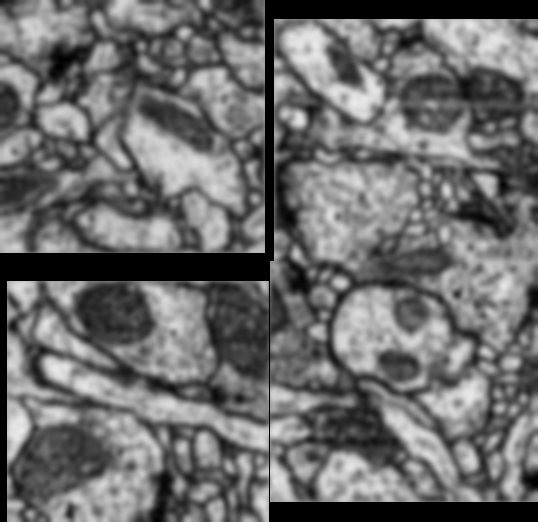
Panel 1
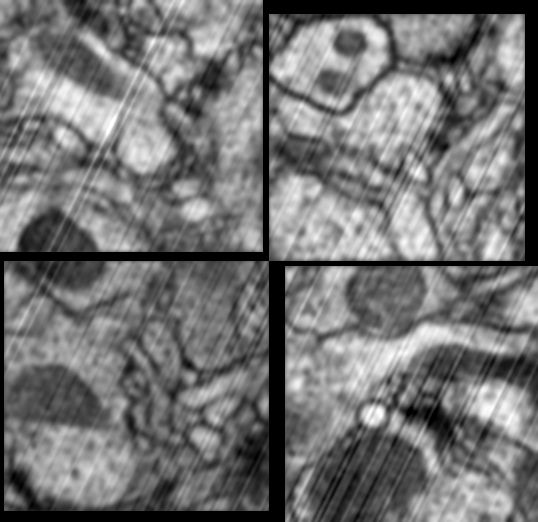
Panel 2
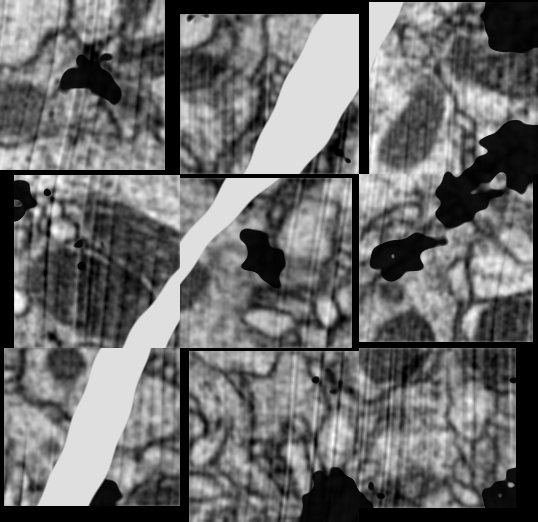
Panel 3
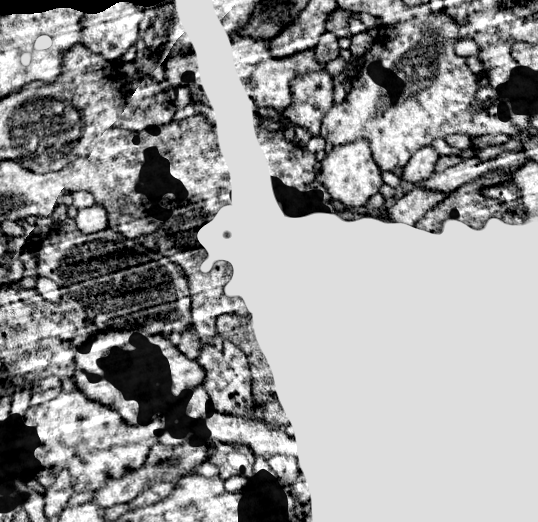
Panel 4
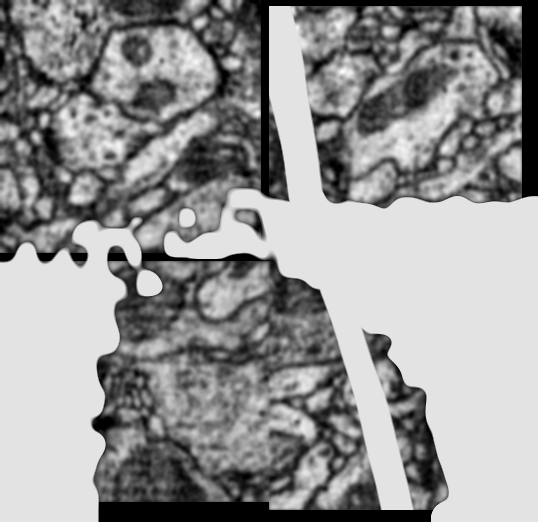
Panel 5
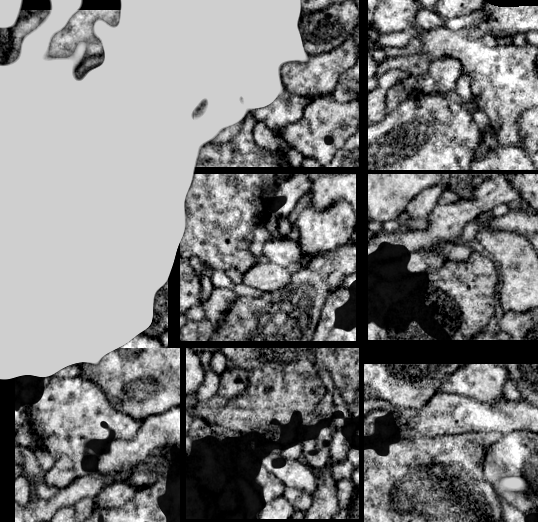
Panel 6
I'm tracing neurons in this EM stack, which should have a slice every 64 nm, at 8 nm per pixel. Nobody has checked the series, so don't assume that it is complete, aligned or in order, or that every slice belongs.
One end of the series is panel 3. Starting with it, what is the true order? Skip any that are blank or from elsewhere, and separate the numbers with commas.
3, 4, 2, 6, 5, 1

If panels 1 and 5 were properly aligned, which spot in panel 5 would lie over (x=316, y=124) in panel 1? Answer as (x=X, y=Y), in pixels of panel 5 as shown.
(x=265, y=326)

